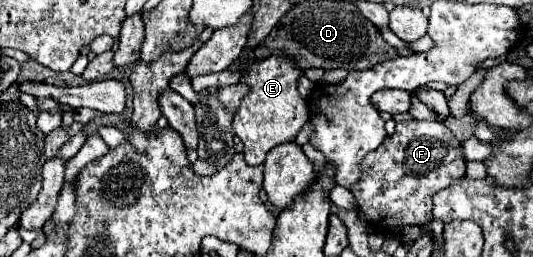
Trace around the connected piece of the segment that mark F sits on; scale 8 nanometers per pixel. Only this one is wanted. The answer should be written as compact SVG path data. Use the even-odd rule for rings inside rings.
M400 121L394 135L362 159L362 177L350 189L368 221L382 227L424 225L432 219L432 195L466 173L460 141L440 121Z

